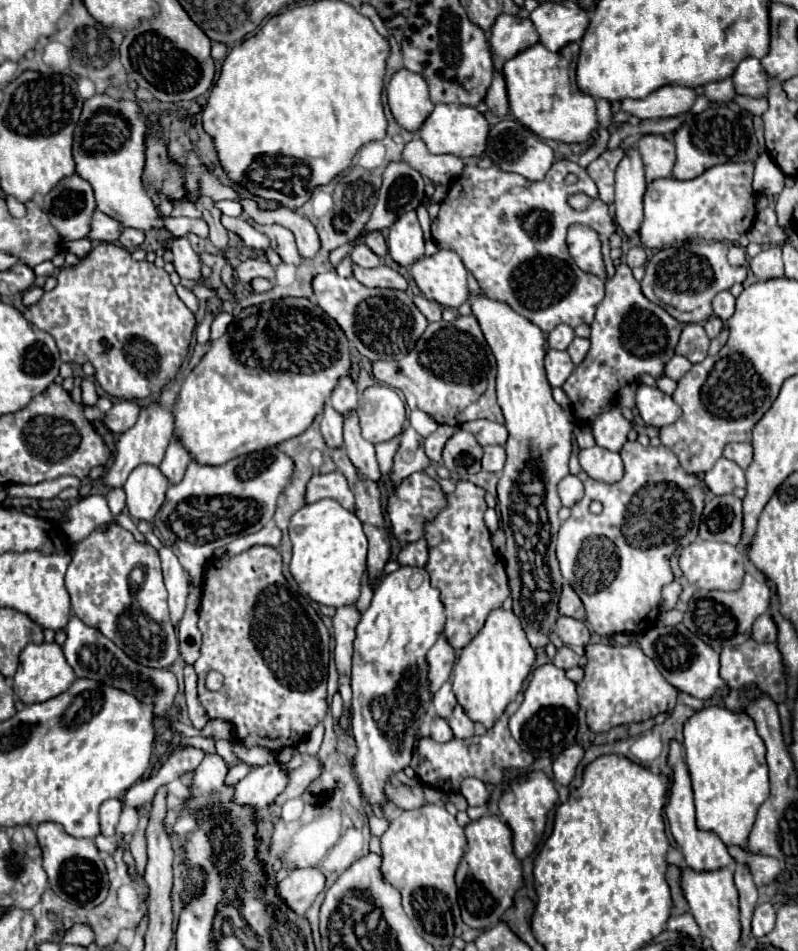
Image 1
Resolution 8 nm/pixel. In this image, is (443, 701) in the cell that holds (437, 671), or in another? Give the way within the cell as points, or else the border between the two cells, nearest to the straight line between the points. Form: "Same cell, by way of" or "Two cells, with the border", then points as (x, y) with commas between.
Two cells, with the border (430, 699), (433, 699), (434, 695), (440, 690), (440, 687), (444, 683), (446, 683), (446, 681), (450, 680)

